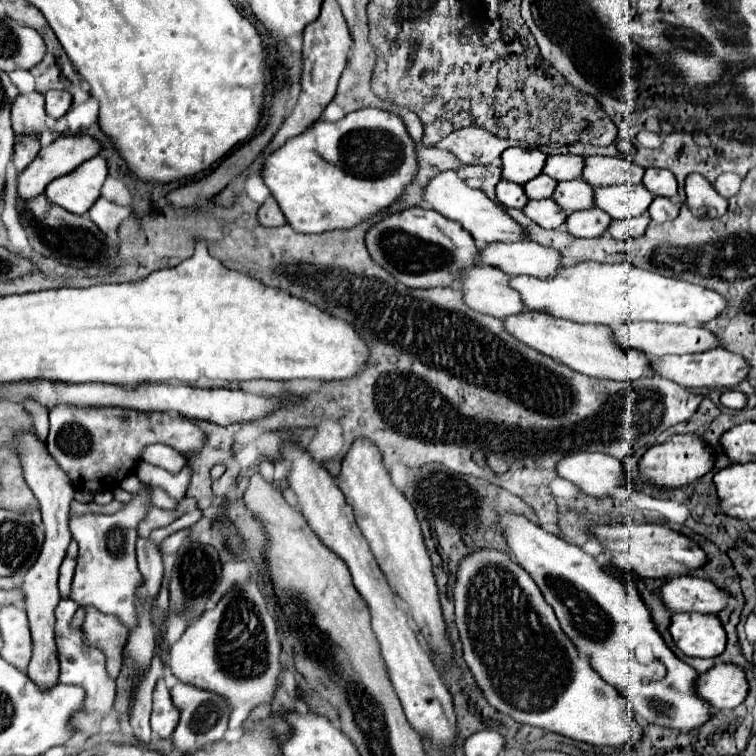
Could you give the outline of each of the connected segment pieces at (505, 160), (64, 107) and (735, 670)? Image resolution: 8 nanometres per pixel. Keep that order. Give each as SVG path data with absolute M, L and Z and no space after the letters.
M508 148L502 152L502 178L514 184L526 184L542 174L546 154L536 148Z
M50 90L46 92L46 112L52 118L62 118L72 104L72 96L66 90Z
M718 662L696 678L696 694L716 710L736 708L748 694L748 680L742 668Z

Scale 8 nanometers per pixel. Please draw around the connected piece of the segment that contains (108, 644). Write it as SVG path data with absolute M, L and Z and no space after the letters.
M86 606L86 618L82 624L84 642L88 646L96 646L106 656L106 672L114 680L122 668L122 648L128 640L130 630L116 618L96 608Z

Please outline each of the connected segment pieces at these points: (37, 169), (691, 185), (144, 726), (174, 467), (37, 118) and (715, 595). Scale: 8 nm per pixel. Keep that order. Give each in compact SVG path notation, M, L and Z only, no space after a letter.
M58 136L52 144L44 146L44 148L38 152L36 160L26 168L26 172L22 172L22 174L18 176L18 180L16 180L16 194L22 196L22 198L30 198L30 196L42 194L44 188L46 188L52 180L56 180L56 178L60 178L60 176L72 172L72 170L78 168L82 162L94 158L98 152L100 152L100 142L98 142L96 138L92 138L92 136Z
M688 174L686 178L686 204L698 218L718 218L726 212L728 200L722 198L712 184L700 174Z
M154 656L150 670L140 676L138 686L136 686L136 694L134 694L134 702L132 702L132 710L130 710L130 724L134 728L134 734L140 742L148 744L150 742L150 710L152 710L152 690L154 690L154 682L158 678L164 676L164 668L166 664Z
M166 444L146 446L144 452L142 452L142 460L152 464L152 466L160 466L168 472L178 472L186 464L186 458L180 452L176 452L174 448L166 446Z
M38 92L20 94L12 104L12 128L16 134L40 136L46 130L44 96Z
M676 576L662 584L660 602L674 612L716 614L726 606L728 594L716 588L710 580L694 576Z

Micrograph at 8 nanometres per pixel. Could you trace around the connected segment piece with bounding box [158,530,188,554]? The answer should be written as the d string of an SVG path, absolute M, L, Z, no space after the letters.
M180 530L180 532L176 532L176 534L172 534L172 536L168 536L166 540L162 540L160 542L160 552L162 554L172 554L172 552L176 552L178 550L178 546L184 542L184 538L188 536L188 530Z

